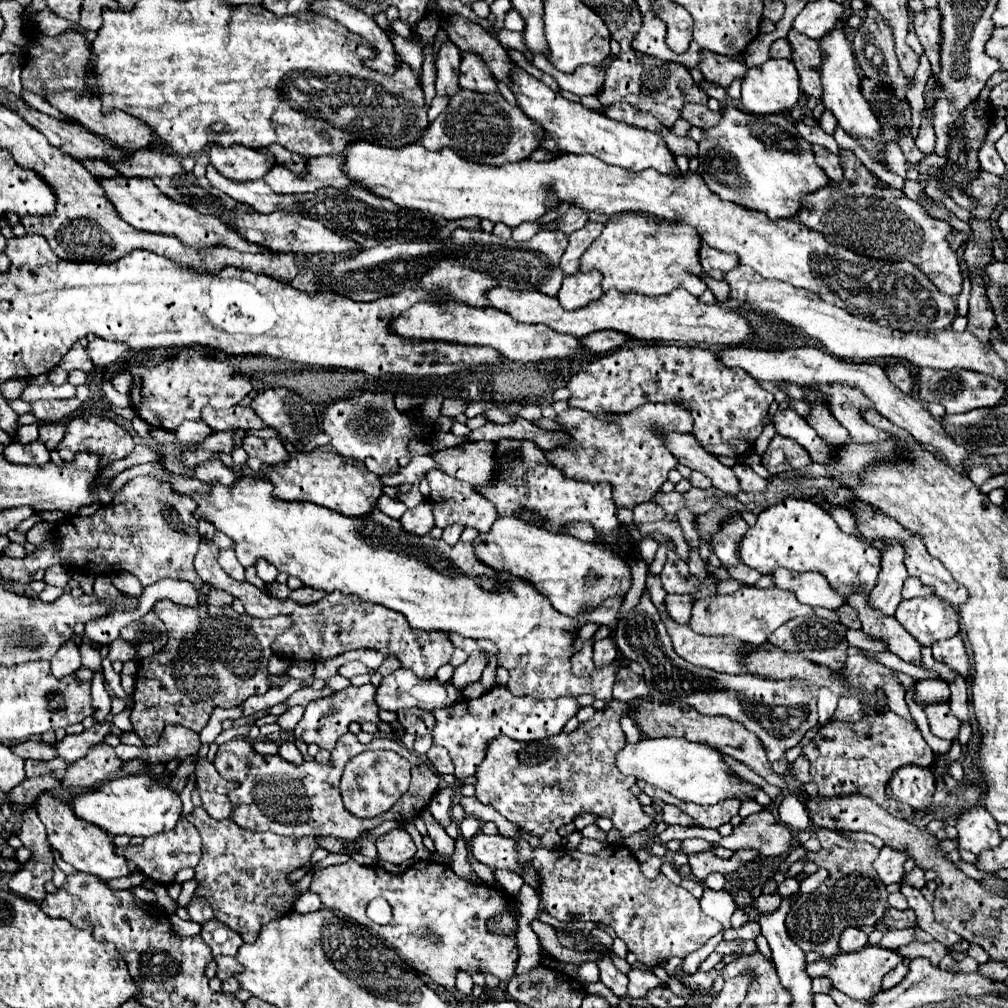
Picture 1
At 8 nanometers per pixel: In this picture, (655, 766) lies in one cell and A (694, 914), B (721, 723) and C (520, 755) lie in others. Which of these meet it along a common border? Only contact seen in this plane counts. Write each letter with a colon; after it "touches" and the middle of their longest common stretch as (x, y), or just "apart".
A: apart
B: touches (688, 740)
C: touches (619, 768)

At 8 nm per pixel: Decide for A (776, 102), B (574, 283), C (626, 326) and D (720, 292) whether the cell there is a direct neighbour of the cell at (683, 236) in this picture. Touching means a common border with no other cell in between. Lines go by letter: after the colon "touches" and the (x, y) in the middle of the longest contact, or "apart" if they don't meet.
A: apart
B: touches (597, 271)
C: touches (650, 295)
D: touches (704, 281)

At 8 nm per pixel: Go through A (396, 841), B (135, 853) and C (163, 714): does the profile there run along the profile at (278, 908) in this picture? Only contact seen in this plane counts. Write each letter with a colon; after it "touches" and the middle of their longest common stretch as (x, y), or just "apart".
A: apart
B: touches (200, 838)
C: apart

